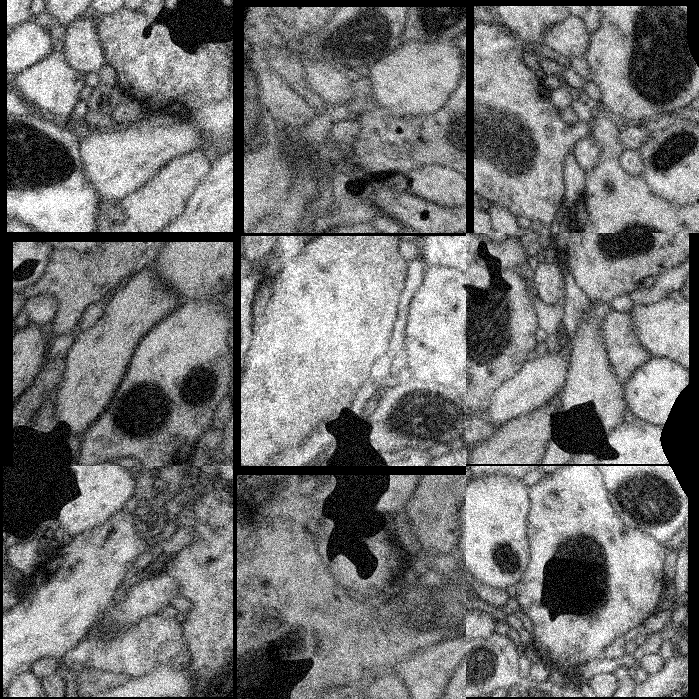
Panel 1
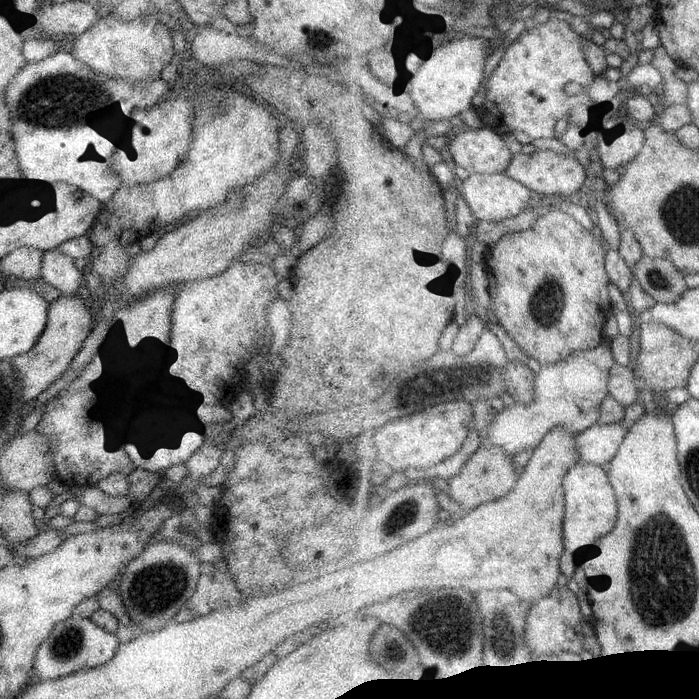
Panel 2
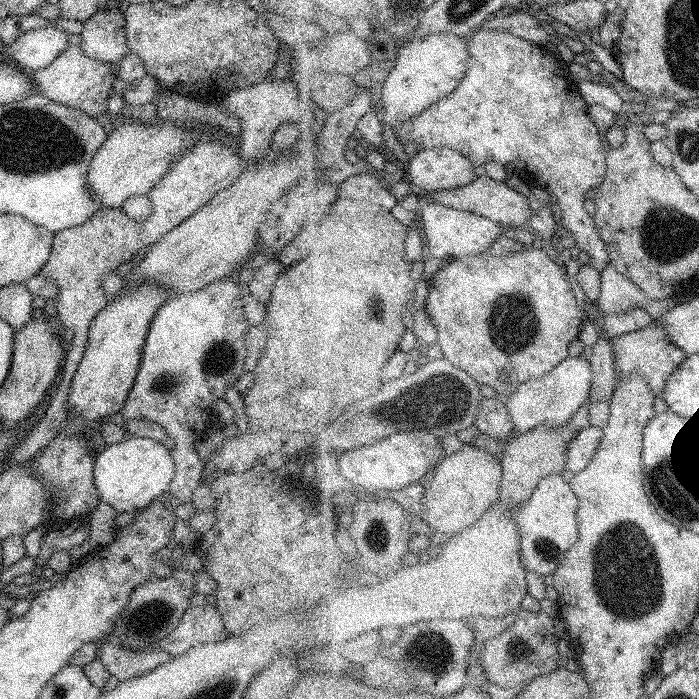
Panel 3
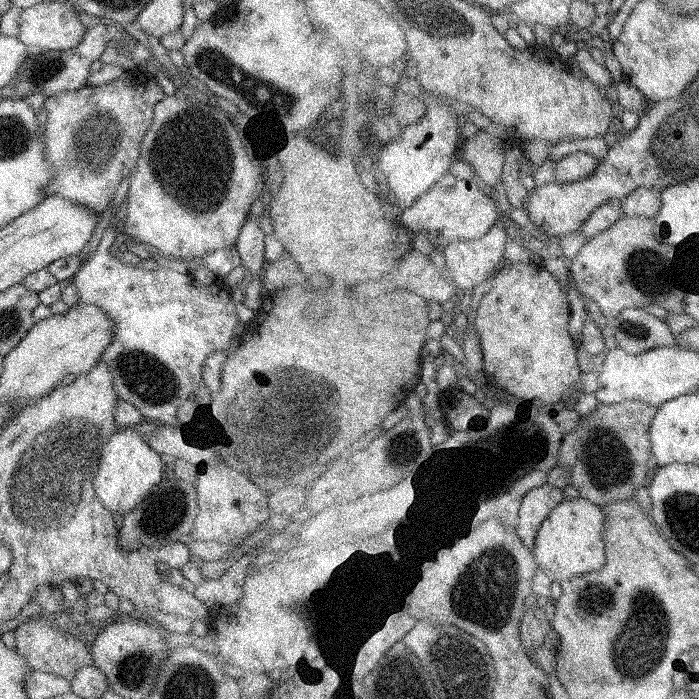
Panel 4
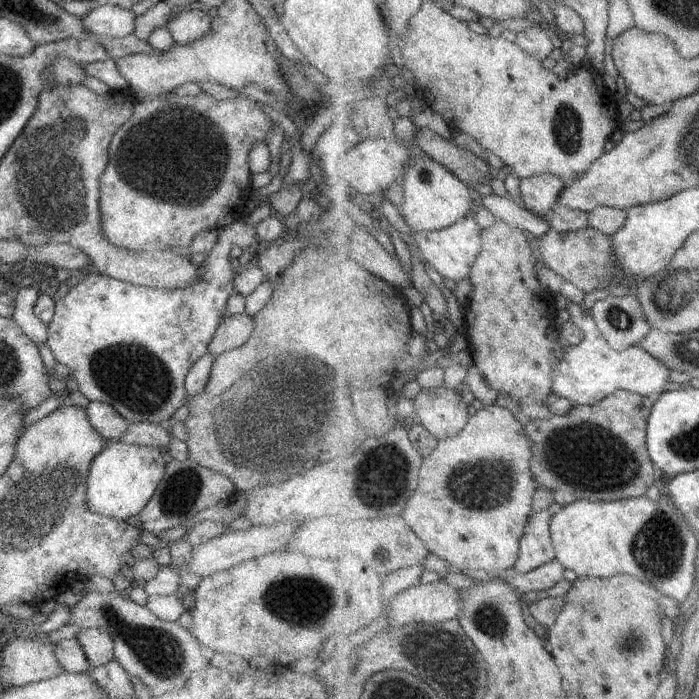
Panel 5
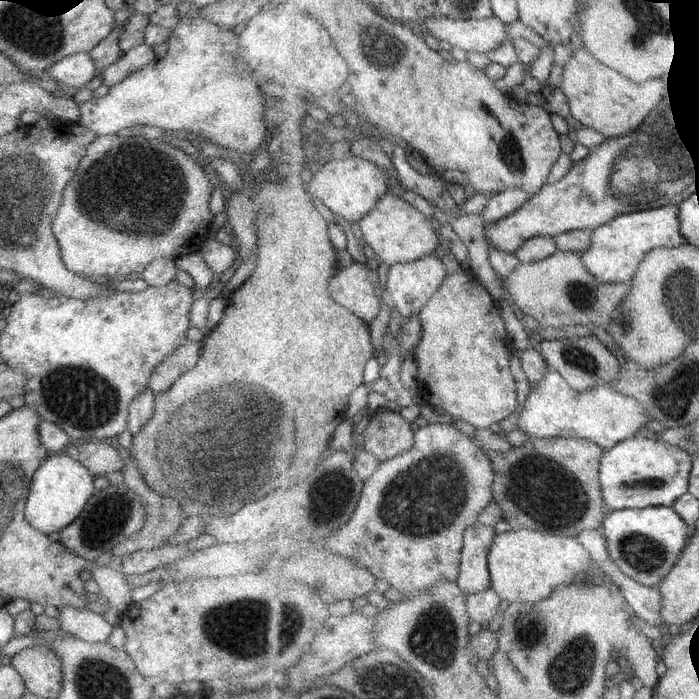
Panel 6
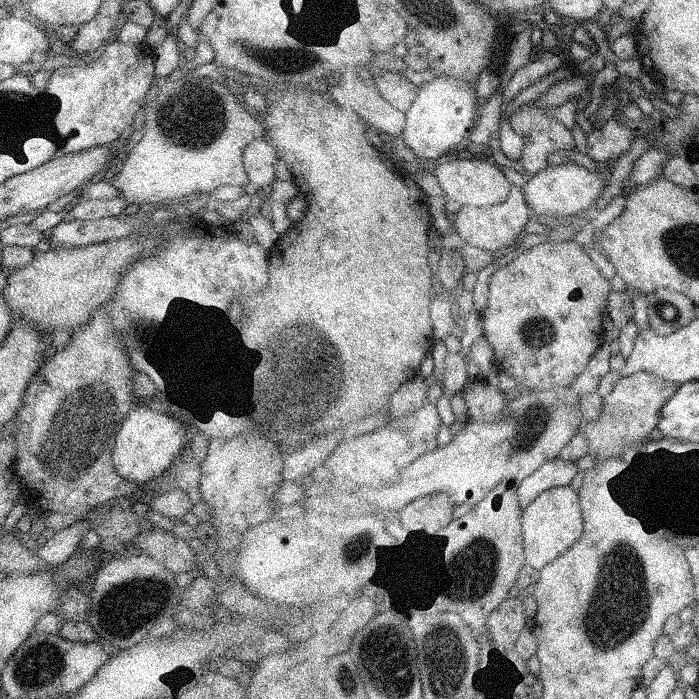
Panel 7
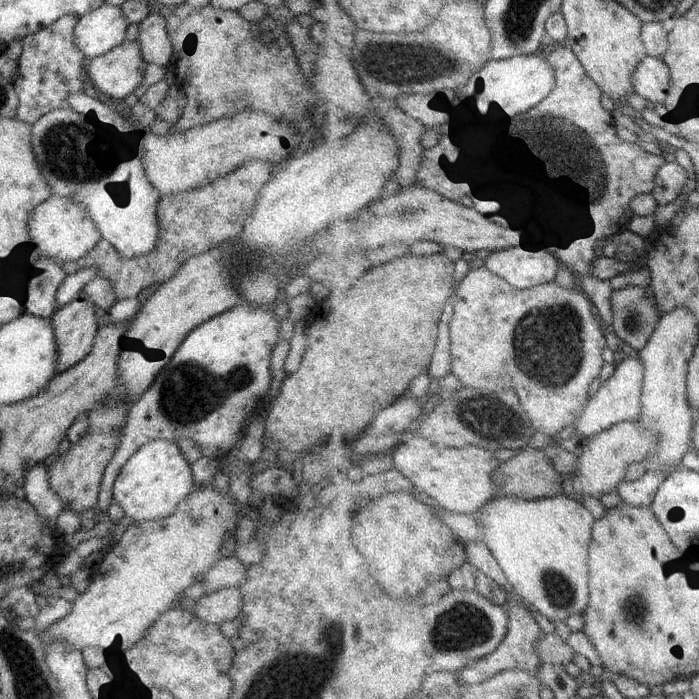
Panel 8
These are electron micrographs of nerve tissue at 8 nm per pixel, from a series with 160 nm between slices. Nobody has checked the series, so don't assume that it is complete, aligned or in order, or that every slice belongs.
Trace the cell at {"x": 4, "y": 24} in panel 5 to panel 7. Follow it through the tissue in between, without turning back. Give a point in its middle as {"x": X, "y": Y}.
{"x": 57, "y": 4}

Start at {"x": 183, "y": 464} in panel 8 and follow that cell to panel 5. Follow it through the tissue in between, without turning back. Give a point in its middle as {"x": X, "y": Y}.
{"x": 119, "y": 481}

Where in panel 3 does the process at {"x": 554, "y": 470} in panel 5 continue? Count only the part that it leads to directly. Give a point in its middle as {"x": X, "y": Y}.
{"x": 649, "y": 353}

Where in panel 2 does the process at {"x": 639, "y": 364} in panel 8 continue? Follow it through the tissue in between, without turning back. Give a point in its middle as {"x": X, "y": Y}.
{"x": 573, "y": 394}

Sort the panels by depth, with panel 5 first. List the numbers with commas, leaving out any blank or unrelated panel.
5, 6, 4, 7, 2, 3, 1, 8

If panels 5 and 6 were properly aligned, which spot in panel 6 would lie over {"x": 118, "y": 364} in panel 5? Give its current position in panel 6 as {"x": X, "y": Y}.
{"x": 58, "y": 377}

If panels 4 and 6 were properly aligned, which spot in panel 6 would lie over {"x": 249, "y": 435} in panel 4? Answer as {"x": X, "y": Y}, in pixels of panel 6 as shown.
{"x": 192, "y": 461}

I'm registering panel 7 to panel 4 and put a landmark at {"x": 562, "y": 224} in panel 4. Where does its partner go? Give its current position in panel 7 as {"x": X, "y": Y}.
{"x": 578, "y": 197}

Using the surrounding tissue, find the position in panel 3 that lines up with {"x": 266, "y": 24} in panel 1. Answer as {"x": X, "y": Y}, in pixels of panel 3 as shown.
{"x": 307, "y": 7}

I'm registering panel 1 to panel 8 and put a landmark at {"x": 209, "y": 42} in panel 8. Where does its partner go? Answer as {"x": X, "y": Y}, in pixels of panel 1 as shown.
{"x": 152, "y": 49}

